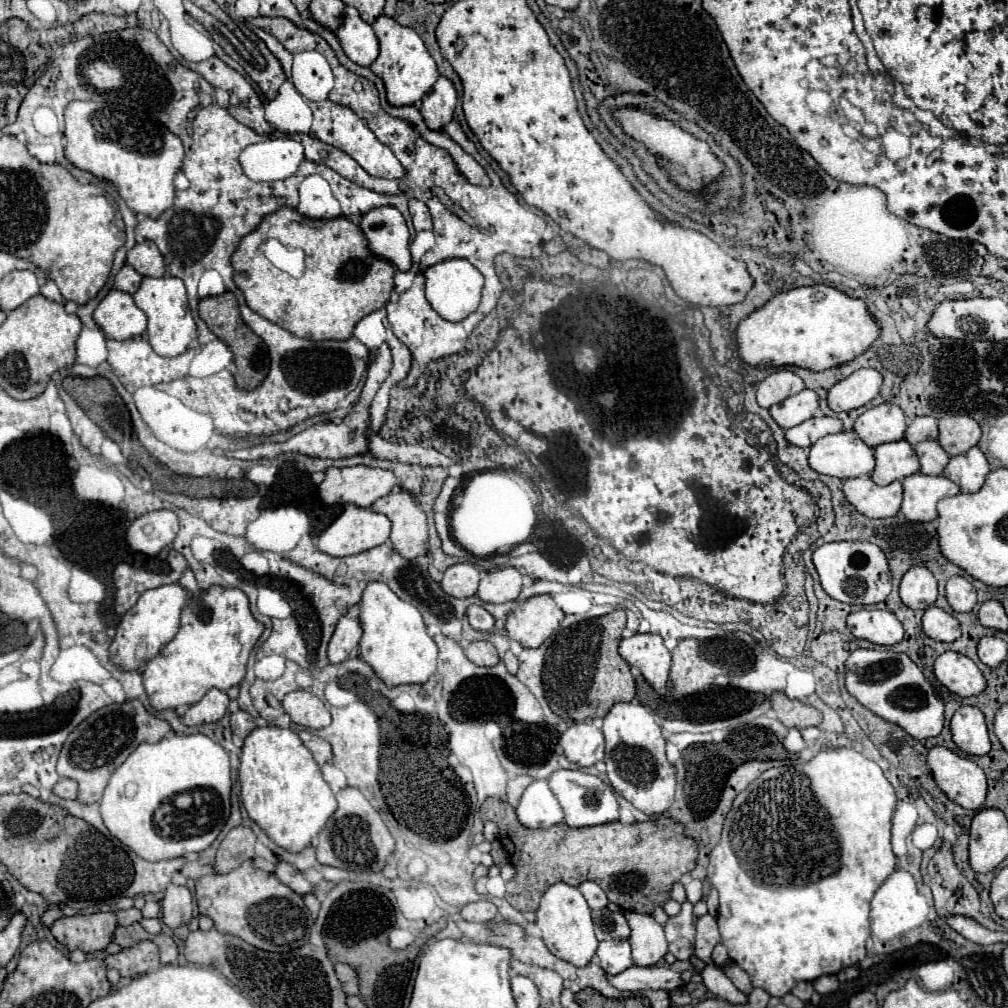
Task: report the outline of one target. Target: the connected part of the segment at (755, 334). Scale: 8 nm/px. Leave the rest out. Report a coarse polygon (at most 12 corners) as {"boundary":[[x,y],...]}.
{"boundary":[[817,284],[737,326],[751,366],[823,372],[881,328],[863,298]]}

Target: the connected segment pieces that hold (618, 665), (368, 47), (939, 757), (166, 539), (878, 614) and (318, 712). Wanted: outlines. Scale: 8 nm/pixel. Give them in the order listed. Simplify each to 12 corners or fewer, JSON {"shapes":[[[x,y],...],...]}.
{"shapes":[[[625,610],[573,624],[545,652],[555,714],[603,718],[635,698],[617,652]],[[345,6],[337,30],[345,54],[371,66],[379,54],[373,28]],[[935,746],[927,764],[937,786],[959,806],[979,810],[985,772]],[[155,510],[133,520],[127,542],[157,556],[175,540],[179,518]],[[881,608],[849,614],[855,638],[879,646],[903,640],[897,616]],[[311,692],[283,698],[291,720],[309,730],[331,724],[329,708]]]}

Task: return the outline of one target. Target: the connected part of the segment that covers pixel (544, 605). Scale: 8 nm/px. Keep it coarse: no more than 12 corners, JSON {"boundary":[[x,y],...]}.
{"boundary":[[547,594],[517,606],[507,636],[539,648],[565,618]]}

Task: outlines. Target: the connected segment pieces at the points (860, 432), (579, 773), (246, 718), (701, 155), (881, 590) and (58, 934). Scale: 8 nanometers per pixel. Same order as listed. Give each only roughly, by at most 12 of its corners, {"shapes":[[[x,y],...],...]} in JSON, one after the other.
{"shapes":[[[879,404],[855,420],[857,436],[871,448],[903,440],[905,414]],[[557,770],[549,786],[571,828],[619,820],[615,790],[583,770]],[[237,710],[231,714],[231,730],[245,738],[255,720],[249,712]],[[619,110],[623,130],[657,152],[681,188],[723,172],[705,142],[673,122]],[[829,542],[813,552],[823,590],[845,604],[891,592],[883,550]],[[115,914],[63,916],[51,934],[69,950],[99,952],[113,940]]]}

